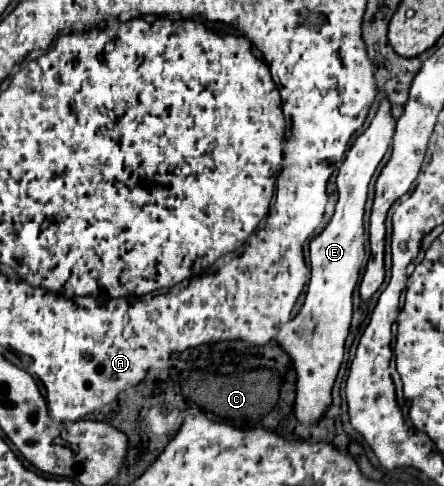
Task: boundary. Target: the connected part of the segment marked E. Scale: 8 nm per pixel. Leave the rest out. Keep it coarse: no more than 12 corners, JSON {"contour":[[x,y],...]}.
{"contour":[[389,100],[337,174],[311,240],[305,304],[277,342],[293,414],[317,424],[343,362],[365,256],[369,180],[395,132]]}

